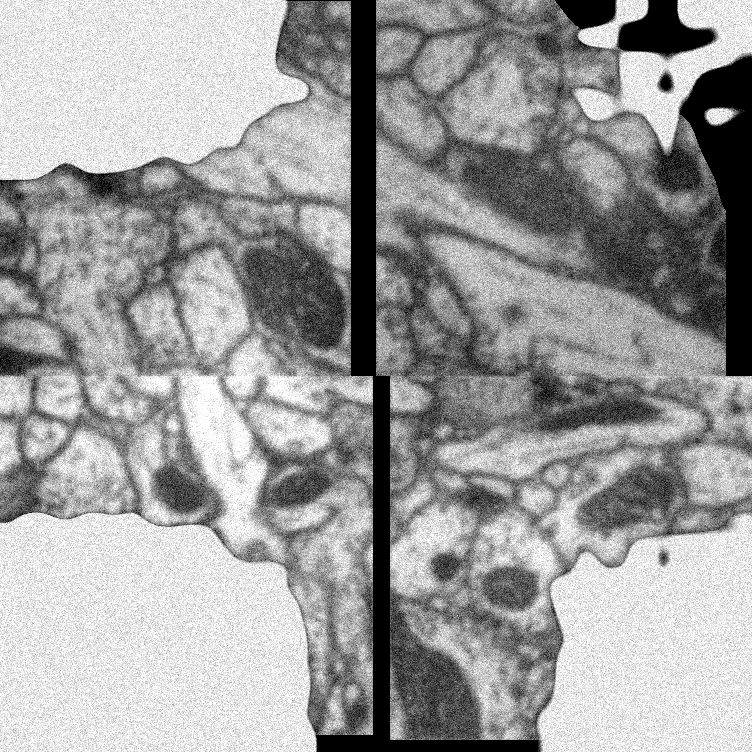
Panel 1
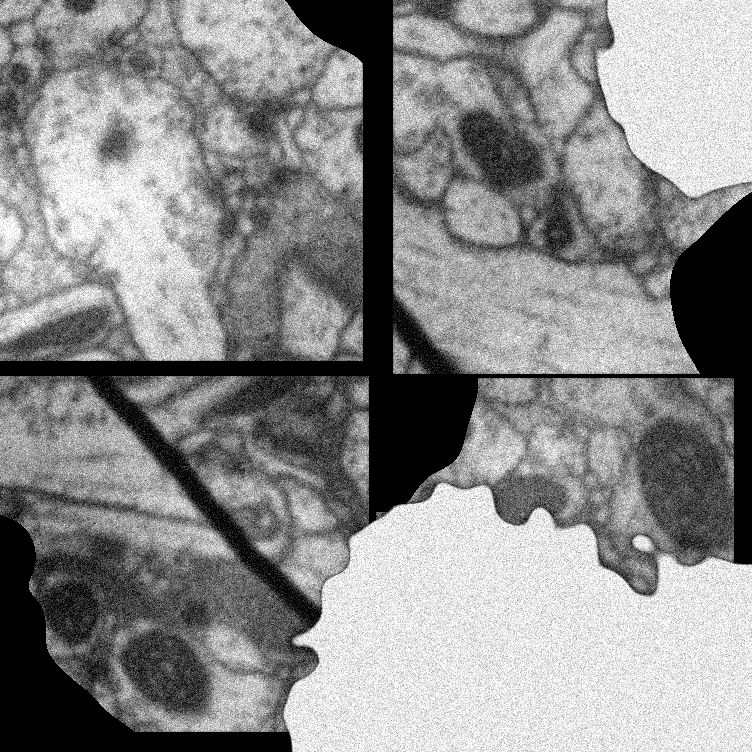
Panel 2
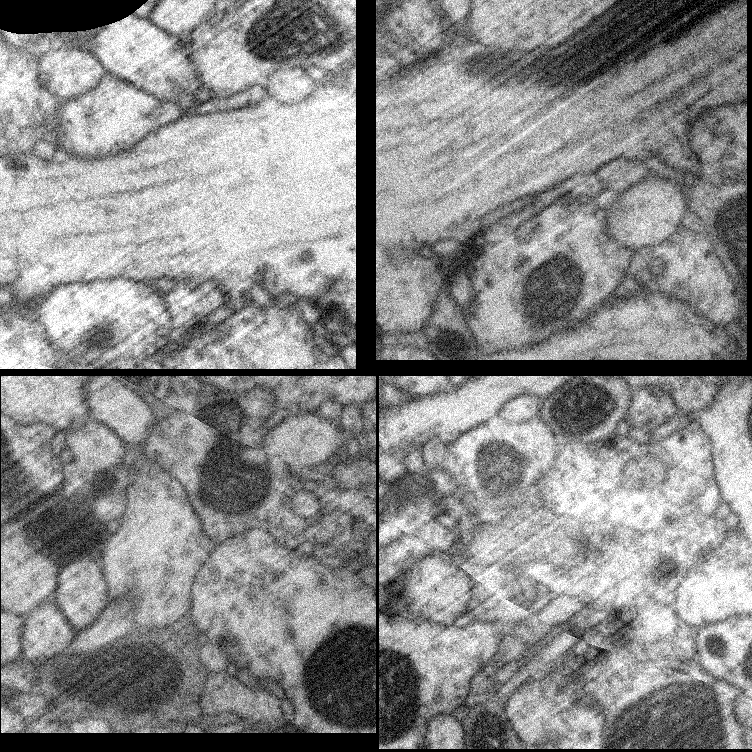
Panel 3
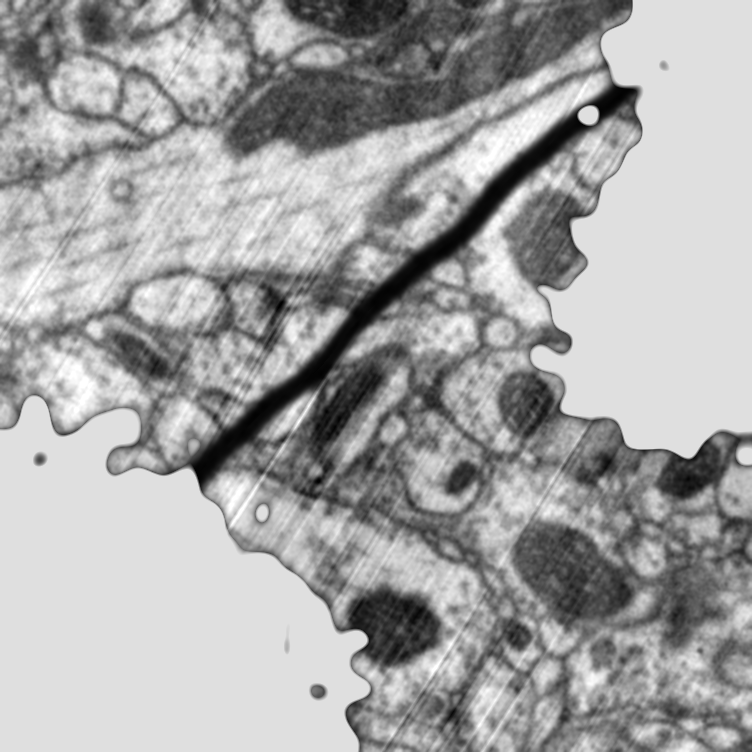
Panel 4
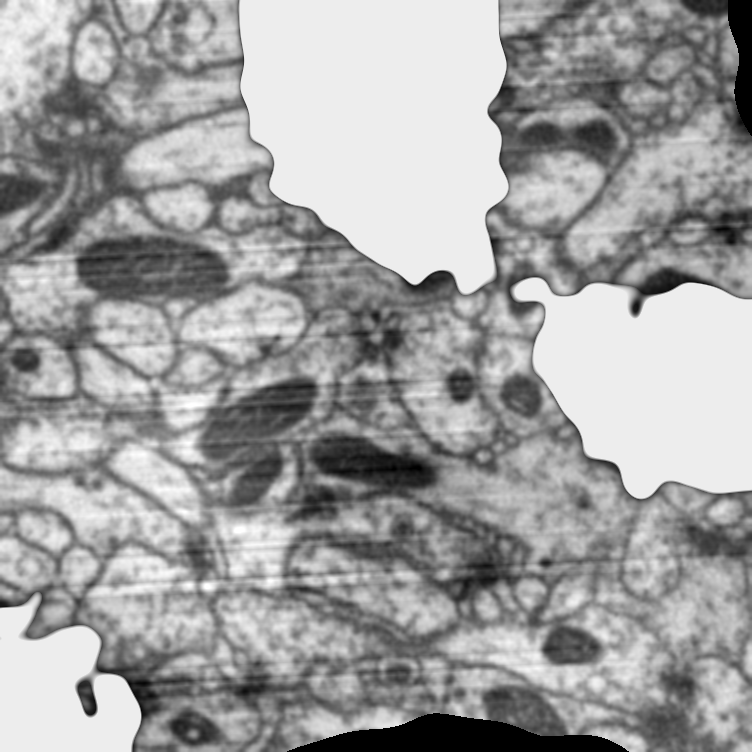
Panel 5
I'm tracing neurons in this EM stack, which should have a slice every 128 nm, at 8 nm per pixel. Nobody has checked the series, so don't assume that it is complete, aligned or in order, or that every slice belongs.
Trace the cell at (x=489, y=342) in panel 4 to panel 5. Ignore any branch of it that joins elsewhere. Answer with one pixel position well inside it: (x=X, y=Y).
(x=468, y=301)

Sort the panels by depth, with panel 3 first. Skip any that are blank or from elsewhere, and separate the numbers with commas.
3, 4, 2, 1, 5

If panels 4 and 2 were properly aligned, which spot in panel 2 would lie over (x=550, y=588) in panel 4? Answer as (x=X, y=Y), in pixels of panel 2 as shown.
(x=711, y=481)

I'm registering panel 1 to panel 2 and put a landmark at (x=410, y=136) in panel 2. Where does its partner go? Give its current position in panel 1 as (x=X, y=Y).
(x=383, y=317)

